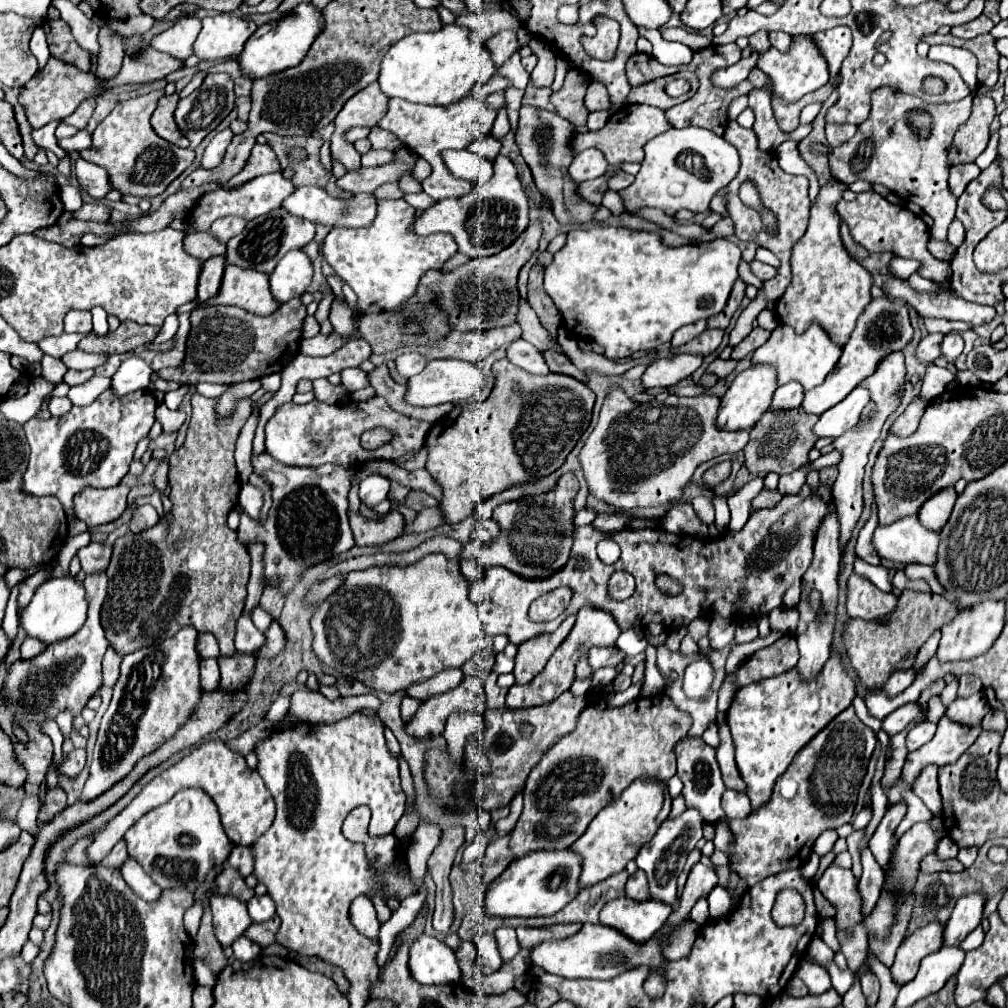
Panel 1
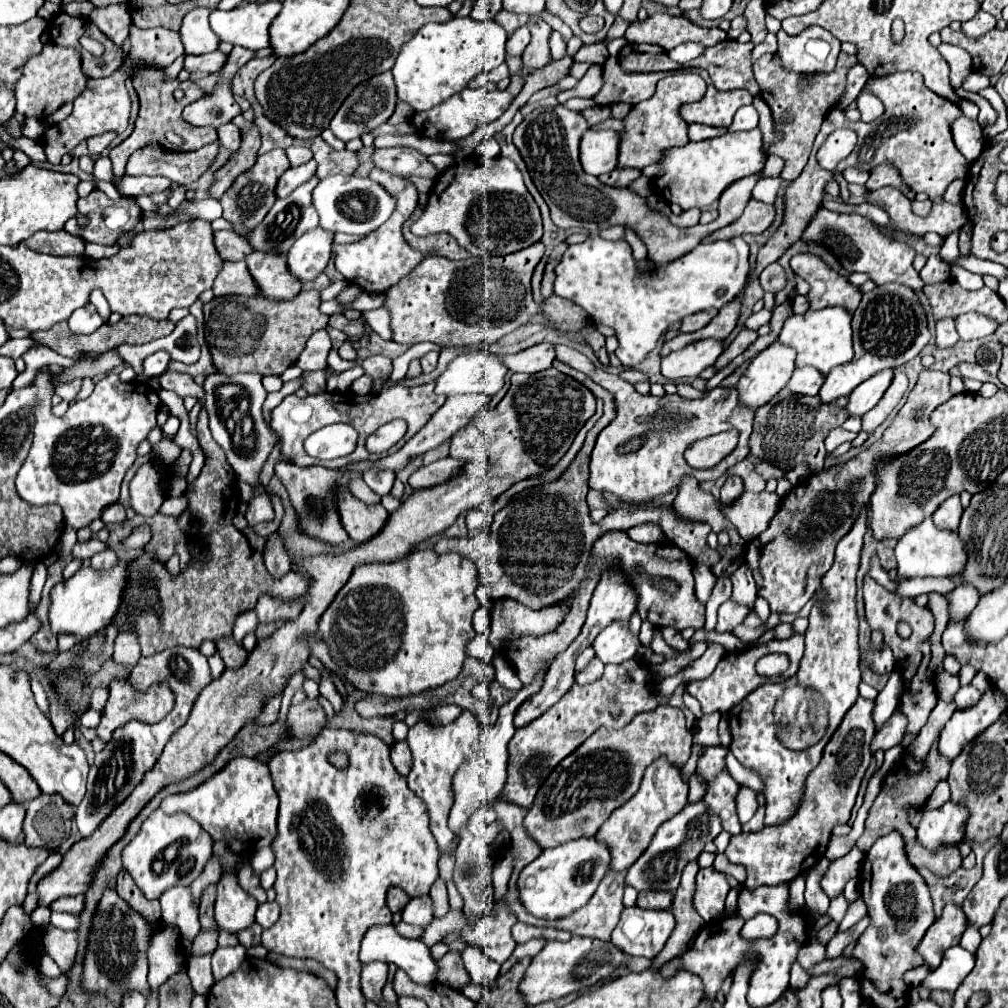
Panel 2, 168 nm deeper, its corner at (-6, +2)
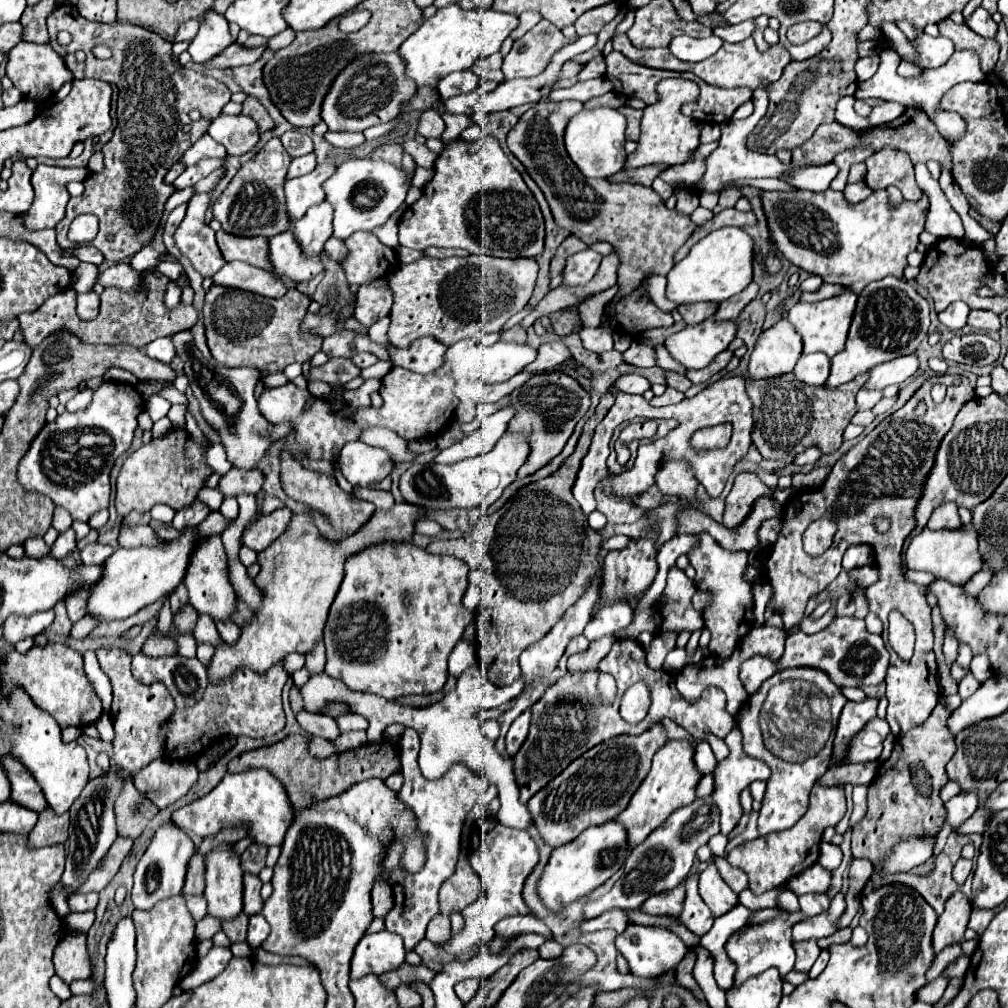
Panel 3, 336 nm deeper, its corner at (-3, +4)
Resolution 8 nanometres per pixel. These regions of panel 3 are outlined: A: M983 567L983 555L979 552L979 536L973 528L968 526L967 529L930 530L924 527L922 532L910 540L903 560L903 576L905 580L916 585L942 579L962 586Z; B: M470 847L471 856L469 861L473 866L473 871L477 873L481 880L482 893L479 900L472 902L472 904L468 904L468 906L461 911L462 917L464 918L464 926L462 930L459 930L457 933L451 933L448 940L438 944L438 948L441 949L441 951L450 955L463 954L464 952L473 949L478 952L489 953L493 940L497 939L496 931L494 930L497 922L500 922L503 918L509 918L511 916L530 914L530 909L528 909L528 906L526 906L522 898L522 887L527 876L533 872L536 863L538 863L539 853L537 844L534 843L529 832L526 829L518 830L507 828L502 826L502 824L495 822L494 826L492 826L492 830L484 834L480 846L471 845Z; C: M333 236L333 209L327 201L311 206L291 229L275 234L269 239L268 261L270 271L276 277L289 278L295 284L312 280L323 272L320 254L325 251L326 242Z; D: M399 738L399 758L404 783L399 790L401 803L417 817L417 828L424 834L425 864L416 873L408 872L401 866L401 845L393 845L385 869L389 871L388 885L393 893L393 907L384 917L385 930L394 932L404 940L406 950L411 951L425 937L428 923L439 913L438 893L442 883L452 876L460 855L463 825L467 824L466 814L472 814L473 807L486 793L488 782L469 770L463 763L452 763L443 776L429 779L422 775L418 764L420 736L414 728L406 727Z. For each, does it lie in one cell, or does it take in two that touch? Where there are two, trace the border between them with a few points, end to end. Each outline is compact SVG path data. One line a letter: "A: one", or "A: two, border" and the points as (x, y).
A: two, border (904, 569), (923, 570), (929, 572), (935, 578)
B: one
C: two, border (291, 229), (301, 252), (308, 257), (318, 257)
D: one

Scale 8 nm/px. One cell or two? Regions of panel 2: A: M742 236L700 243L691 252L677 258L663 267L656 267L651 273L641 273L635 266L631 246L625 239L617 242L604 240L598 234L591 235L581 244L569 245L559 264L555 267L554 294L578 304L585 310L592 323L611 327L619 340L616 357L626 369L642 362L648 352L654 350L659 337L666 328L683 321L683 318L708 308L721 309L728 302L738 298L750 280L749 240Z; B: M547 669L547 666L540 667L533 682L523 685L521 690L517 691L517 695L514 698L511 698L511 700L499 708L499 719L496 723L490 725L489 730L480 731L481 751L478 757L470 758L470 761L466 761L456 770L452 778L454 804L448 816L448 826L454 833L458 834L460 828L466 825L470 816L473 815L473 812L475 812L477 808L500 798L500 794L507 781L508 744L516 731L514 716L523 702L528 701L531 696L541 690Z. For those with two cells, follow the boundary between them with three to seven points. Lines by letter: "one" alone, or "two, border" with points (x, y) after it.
A: one
B: one

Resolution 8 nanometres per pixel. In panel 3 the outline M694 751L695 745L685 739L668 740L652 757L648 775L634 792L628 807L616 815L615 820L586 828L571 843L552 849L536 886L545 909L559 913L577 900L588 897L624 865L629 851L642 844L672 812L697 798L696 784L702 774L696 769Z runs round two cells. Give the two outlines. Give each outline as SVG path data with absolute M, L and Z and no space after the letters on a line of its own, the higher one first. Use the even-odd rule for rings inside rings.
M685 739L668 740L652 757L648 775L638 790L634 792L628 807L615 817L615 820L627 829L629 851L642 844L651 832L667 820L672 812L688 806L697 798L695 794L696 784L700 781L702 774L696 769L693 759L694 751L695 745Z
M619 821L586 828L571 843L553 848L537 882L537 893L545 909L553 913L563 911L577 900L588 897L624 865L629 853L627 829Z

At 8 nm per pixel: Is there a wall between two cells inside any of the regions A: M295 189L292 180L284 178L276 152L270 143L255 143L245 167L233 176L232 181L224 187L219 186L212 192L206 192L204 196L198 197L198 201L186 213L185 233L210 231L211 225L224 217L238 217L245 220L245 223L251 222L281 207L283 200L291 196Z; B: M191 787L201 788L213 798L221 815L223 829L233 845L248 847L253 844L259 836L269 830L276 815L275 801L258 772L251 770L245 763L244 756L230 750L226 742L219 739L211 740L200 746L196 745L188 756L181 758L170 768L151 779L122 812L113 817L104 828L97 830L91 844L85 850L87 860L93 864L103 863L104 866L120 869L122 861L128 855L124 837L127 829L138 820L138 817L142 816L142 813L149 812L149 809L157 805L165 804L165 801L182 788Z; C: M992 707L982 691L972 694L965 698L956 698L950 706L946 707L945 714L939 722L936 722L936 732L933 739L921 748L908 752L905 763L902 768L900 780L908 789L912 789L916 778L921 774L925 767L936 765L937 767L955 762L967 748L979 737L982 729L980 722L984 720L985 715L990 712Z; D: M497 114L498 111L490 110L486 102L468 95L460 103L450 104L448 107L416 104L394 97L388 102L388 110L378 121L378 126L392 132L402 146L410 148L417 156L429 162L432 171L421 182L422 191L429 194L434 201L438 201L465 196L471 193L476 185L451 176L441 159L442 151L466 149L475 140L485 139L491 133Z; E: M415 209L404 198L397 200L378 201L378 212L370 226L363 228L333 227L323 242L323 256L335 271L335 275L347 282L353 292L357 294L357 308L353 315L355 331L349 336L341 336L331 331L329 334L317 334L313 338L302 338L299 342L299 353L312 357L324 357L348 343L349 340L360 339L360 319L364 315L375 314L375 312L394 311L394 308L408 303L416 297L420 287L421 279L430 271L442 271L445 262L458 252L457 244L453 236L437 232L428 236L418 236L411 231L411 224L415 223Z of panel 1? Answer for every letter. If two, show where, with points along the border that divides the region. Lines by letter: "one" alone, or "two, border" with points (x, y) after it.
A: two, border (281, 171), (256, 175), (235, 187), (223, 187)
B: two, border (124, 837), (108, 852), (102, 862)
C: two, border (943, 715), (967, 727), (979, 725)
D: one
E: one

